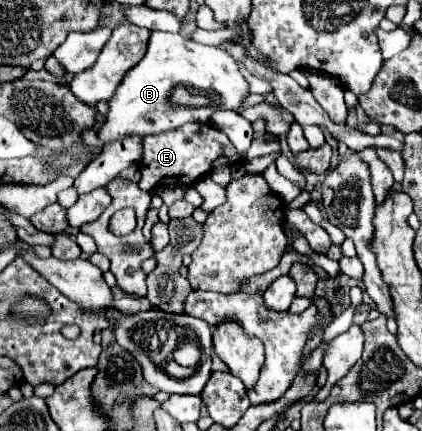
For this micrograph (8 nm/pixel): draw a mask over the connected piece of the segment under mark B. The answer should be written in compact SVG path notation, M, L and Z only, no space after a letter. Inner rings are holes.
M152 31L144 59L126 73L124 81L116 89L116 95L110 99L110 113L98 135L102 143L110 143L114 139L124 139L130 133L154 135L168 129L176 129L178 125L190 121L206 123L212 111L218 109L238 111L238 107L244 103L248 95L250 95L248 81L240 73L238 63L222 47L200 45L178 33ZM176 87L202 93L208 99L208 105L198 107L196 101L194 103L170 101Z

